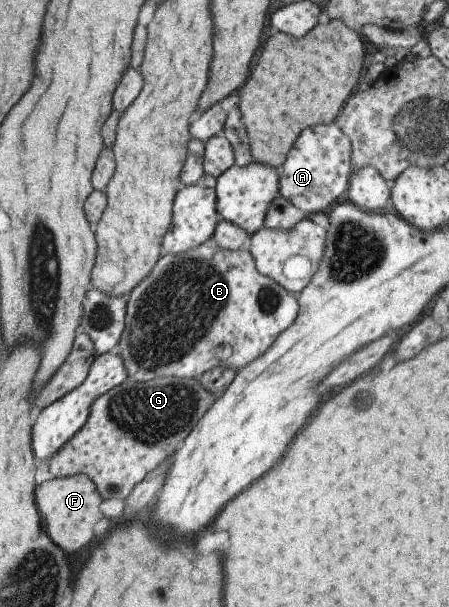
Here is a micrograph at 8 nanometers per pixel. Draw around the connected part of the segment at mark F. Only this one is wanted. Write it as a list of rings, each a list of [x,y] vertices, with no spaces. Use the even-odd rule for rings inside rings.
[[[83,474],[53,478],[35,487],[35,503],[41,521],[45,521],[45,533],[65,553],[75,553],[91,541],[93,527],[103,517],[99,510],[101,500],[93,482]]]

